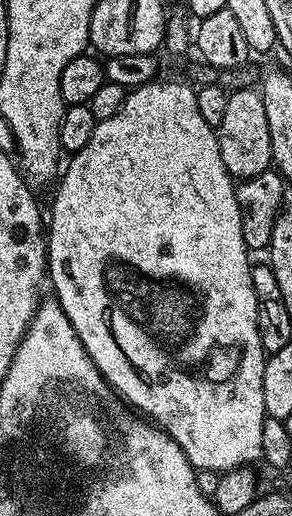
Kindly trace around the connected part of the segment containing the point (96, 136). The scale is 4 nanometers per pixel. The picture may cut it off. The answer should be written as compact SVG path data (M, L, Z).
M160 78L140 88L130 89L125 98L125 102L121 106L121 110L117 110L117 114L113 114L113 118L105 118L104 120L98 121L95 129L91 132L89 142L85 142L85 146L82 150L74 153L74 155L68 159L71 160L68 164L66 161L65 167L62 169L61 175L57 180L59 189L55 192L55 201L51 204L51 220L49 216L49 231L46 233L47 271L49 273L49 284L51 280L52 286L55 287L55 292L53 292L54 299L59 301L61 310L65 310L69 322L73 322L73 330L77 330L77 338L81 338L81 342L85 346L89 358L93 358L97 370L103 375L108 385L110 385L118 395L120 392L120 394L124 396L122 399L126 401L136 413L142 414L148 421L154 422L158 427L162 428L167 435L173 437L177 442L177 446L181 446L181 450L185 454L187 461L191 463L192 468L201 471L215 471L222 474L233 471L235 468L254 465L254 460L259 462L263 459L261 428L262 423L265 422L268 416L265 410L265 394L263 393L263 375L265 374L267 356L262 346L259 344L259 299L253 290L253 282L251 281L253 264L252 261L247 261L249 250L245 246L245 238L241 234L241 210L237 210L237 198L235 197L236 181L225 170L225 162L221 162L221 150L219 149L219 137L216 129L211 128L209 122L205 122L205 118L201 118L201 114L197 110L196 89L192 87L190 83L187 84L182 84L179 80Z

